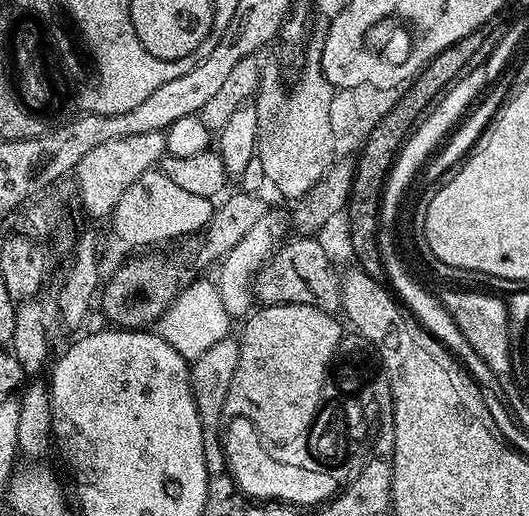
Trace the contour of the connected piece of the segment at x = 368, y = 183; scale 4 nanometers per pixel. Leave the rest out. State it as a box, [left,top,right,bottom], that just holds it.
[347,30,487,281]

